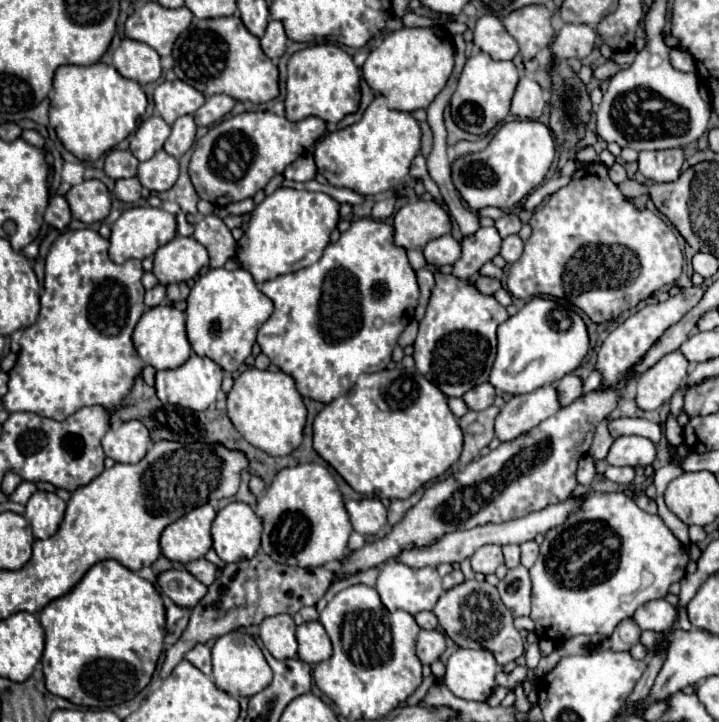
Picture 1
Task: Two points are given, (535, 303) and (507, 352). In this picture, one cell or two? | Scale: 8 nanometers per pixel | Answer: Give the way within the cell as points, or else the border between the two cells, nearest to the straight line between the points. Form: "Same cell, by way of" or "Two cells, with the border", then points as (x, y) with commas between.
Same cell, by way of (506, 341)

